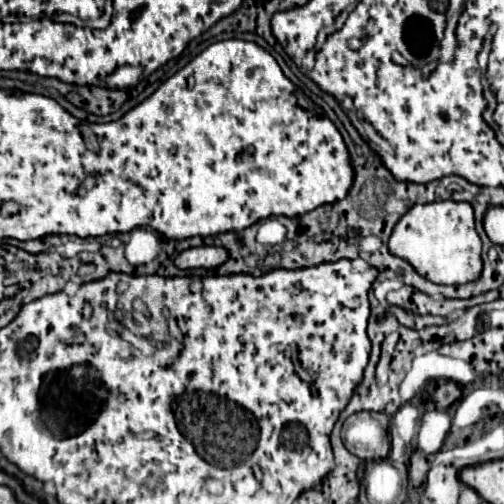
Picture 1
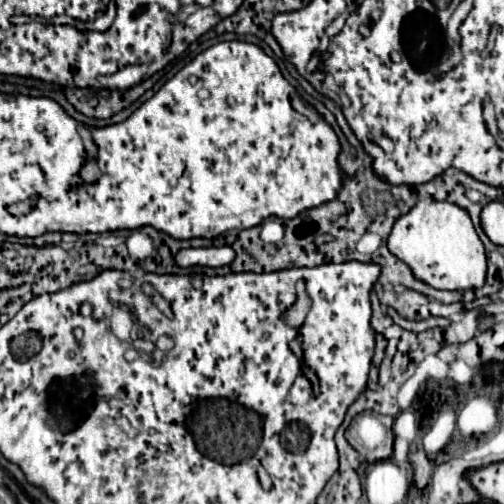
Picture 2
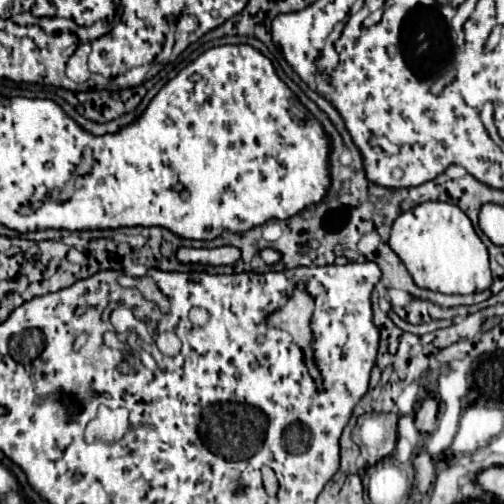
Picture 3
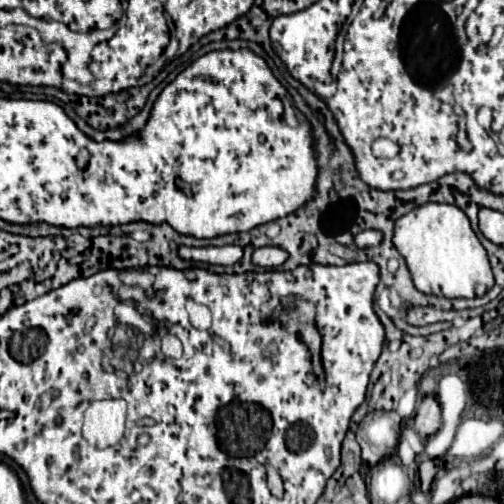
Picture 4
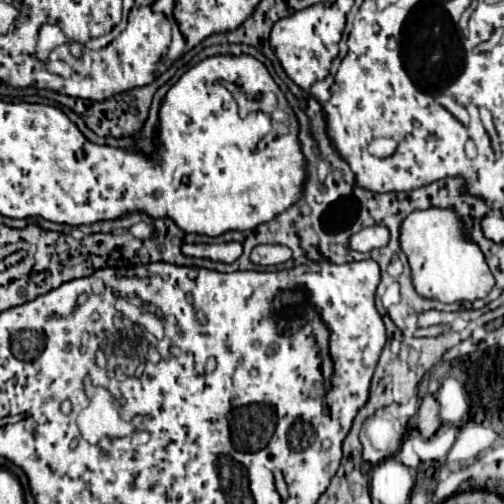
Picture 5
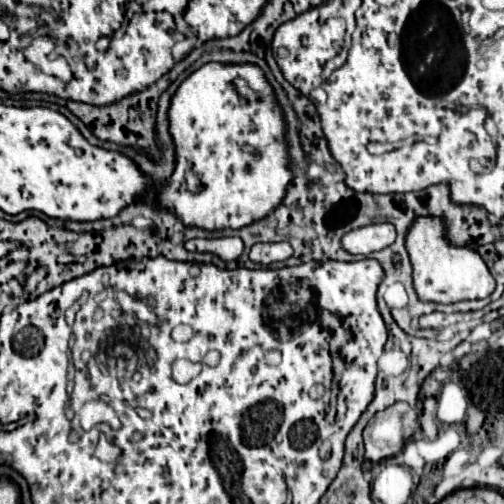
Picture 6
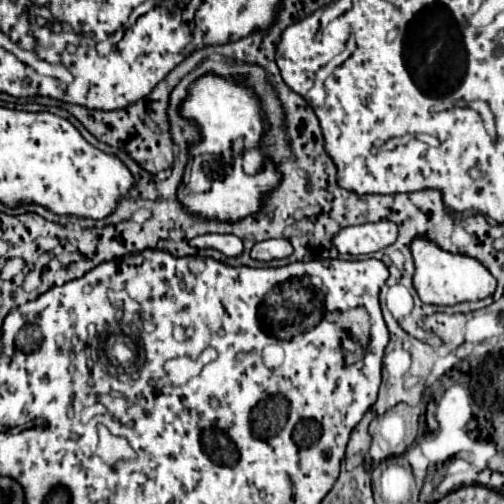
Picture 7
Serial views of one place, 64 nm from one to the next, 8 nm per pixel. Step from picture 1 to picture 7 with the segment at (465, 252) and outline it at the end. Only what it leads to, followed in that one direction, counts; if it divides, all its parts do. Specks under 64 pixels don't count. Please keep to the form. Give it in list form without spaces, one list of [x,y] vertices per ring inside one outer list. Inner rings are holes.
[[[416,236],[410,242],[410,250],[414,256],[416,272],[414,272],[414,288],[424,304],[440,304],[440,306],[454,306],[466,300],[480,300],[488,298],[496,290],[496,278],[472,256],[466,254],[452,254],[442,250],[438,244],[424,236]]]

